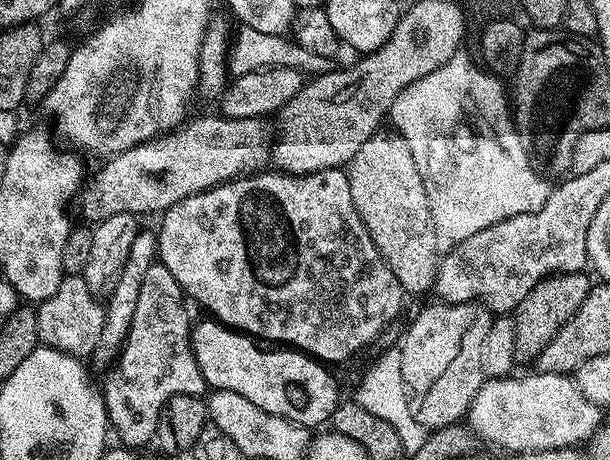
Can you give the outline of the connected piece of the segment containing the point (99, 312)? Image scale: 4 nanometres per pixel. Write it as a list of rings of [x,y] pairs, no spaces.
[[[64,275],[61,286],[53,298],[45,298],[37,304],[37,330],[46,347],[68,352],[71,356],[87,358],[101,342],[101,330],[105,330],[107,309],[104,301],[85,282],[83,275]]]

